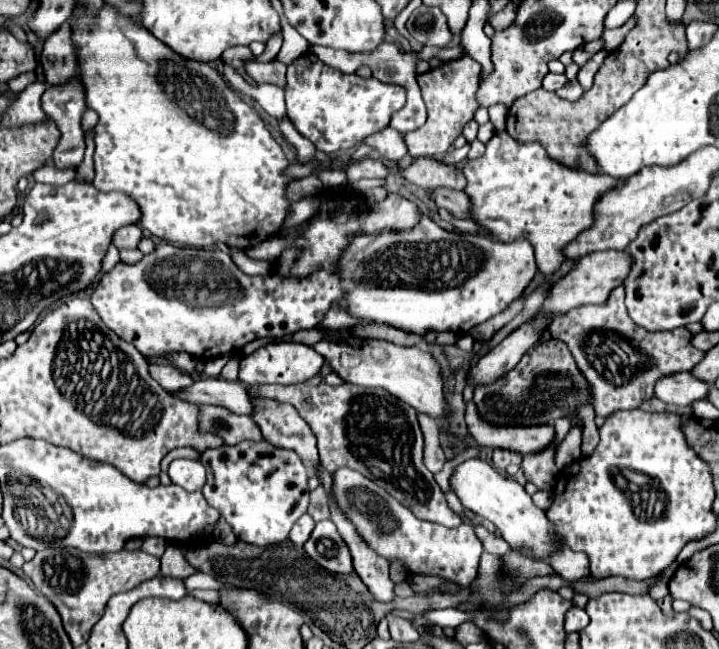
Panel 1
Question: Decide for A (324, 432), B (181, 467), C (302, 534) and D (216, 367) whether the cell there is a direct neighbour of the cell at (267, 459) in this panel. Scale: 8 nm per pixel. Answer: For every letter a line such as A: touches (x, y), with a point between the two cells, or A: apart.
A: apart
B: touches (205, 471)
C: touches (294, 523)
D: apart

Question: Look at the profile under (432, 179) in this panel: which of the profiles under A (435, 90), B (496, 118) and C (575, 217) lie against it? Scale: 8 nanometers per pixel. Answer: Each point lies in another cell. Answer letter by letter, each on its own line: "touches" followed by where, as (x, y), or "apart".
A: touches (428, 156)
B: apart
C: touches (465, 179)

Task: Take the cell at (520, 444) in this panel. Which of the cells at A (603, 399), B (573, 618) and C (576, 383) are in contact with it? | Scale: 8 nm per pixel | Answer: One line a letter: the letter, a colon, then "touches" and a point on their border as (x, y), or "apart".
A: apart
B: apart
C: touches (506, 424)

